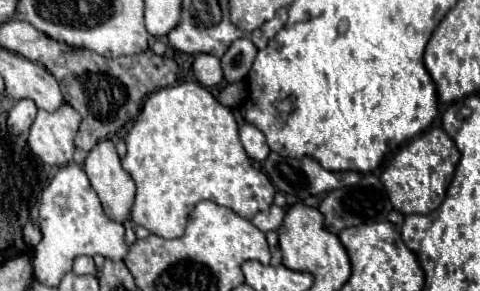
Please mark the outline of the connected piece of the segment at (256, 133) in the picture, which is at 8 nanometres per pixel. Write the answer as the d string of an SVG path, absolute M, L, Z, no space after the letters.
M244 123L240 127L240 141L242 141L246 153L254 161L264 161L268 157L268 153L270 153L268 143L264 141L264 133L260 133L260 129L256 129L256 125Z

